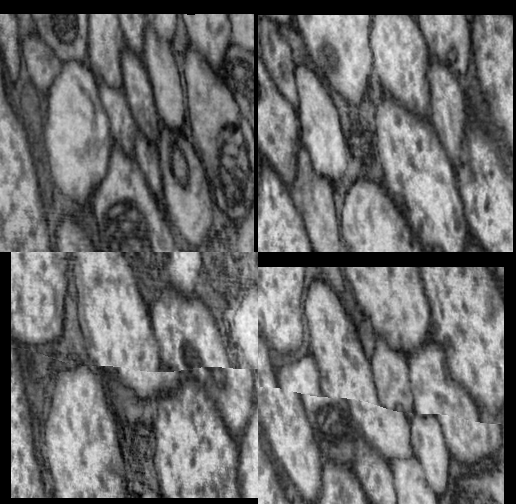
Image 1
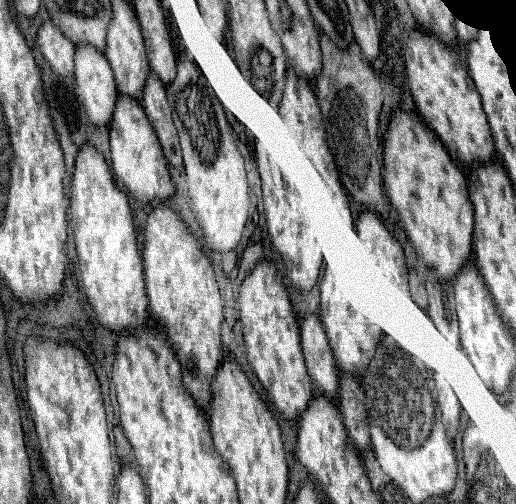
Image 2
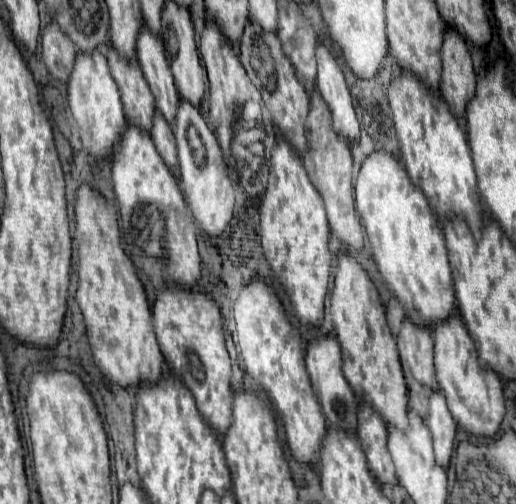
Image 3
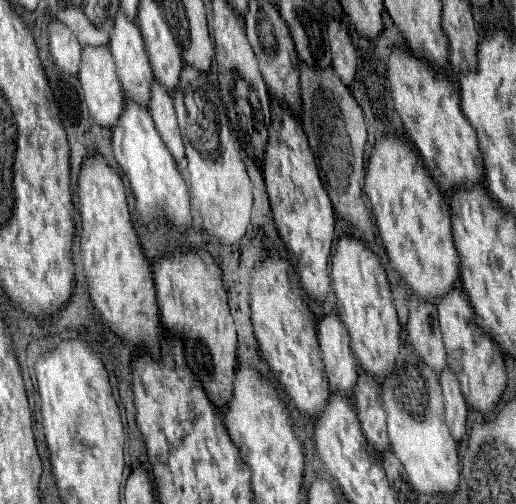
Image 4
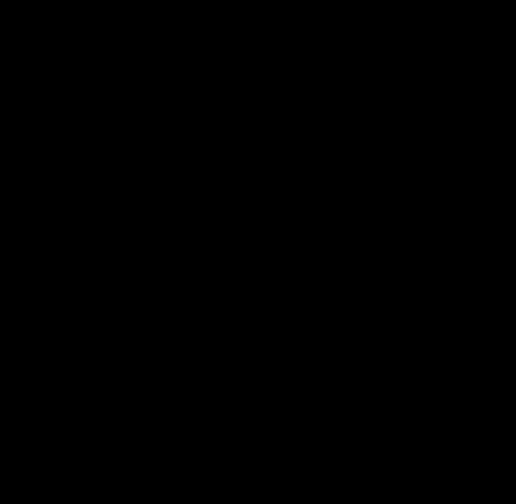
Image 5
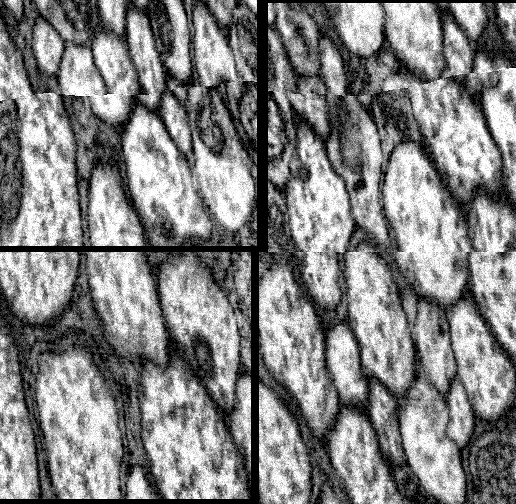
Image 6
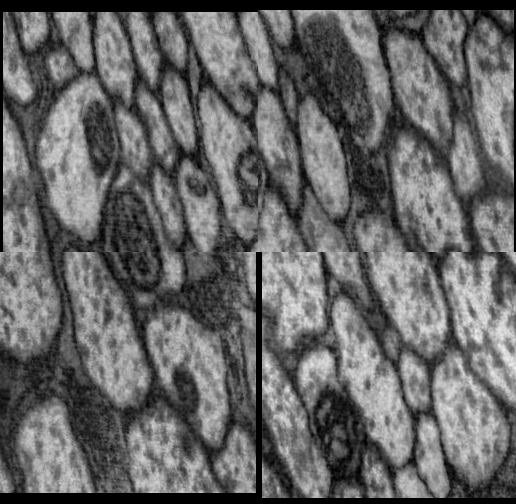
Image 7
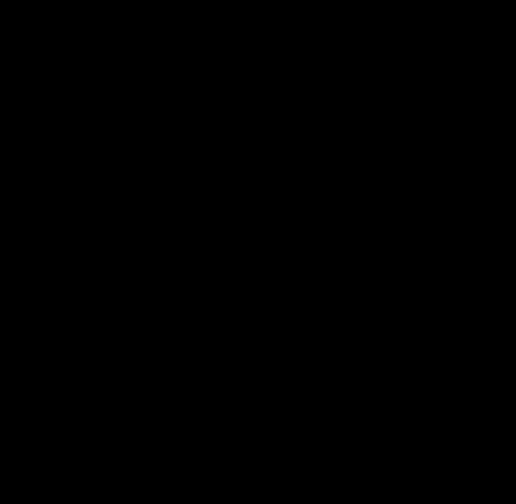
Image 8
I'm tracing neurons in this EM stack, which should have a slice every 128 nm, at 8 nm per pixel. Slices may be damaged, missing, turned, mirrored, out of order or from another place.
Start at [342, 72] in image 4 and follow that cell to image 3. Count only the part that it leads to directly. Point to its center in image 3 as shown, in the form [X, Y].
[331, 82]

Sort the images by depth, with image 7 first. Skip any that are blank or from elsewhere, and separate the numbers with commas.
7, 1, 3, 6, 4, 2

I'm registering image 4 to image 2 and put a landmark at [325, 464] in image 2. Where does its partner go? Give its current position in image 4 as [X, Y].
[344, 450]

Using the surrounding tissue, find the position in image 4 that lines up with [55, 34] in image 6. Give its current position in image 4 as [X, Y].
[69, 38]

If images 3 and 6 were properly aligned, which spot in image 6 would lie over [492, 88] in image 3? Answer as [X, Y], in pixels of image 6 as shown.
[514, 89]

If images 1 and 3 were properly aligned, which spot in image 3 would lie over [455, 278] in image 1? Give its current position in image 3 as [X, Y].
[478, 265]

